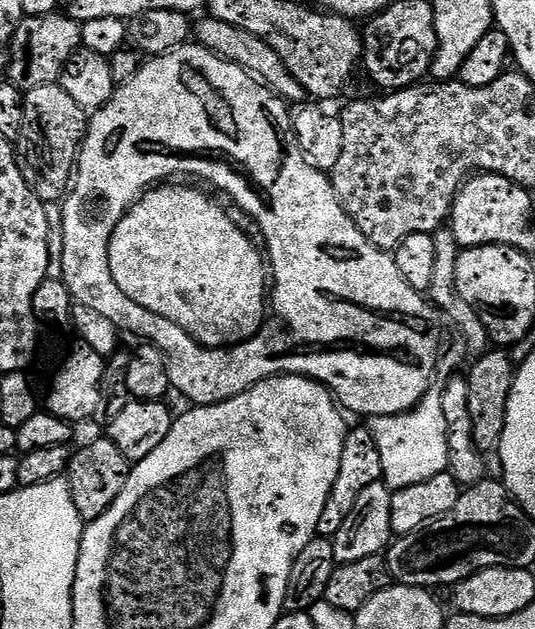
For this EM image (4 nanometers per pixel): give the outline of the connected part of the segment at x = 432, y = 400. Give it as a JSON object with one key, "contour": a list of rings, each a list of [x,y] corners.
{"contour":[[[429,389],[419,405],[410,412],[370,421],[369,427],[377,442],[377,450],[381,450],[382,483],[388,488],[394,490],[405,486],[417,486],[419,482],[429,482],[429,478],[448,471],[449,442],[442,397],[440,392],[432,392]]]}

